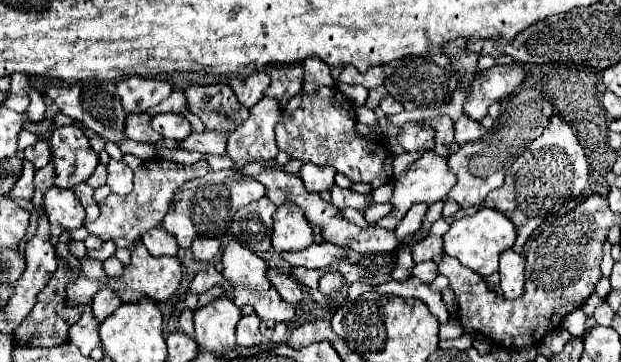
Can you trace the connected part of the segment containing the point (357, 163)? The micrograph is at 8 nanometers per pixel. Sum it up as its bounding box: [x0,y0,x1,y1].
[276,87,396,189]

